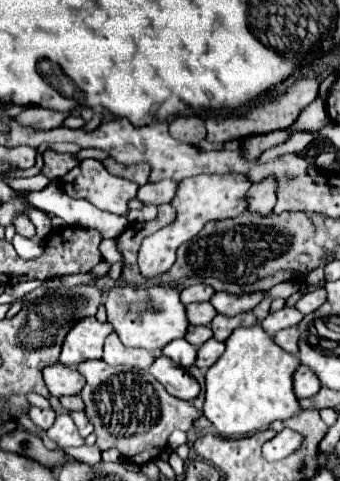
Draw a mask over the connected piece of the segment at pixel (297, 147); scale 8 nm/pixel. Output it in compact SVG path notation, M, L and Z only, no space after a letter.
M293 133L293 135L287 139L287 143L279 145L279 147L275 147L275 149L265 151L265 153L259 157L257 163L261 163L261 165L263 165L263 163L269 163L269 161L273 161L273 159L277 159L277 157L281 157L281 155L287 155L287 153L303 153L303 151L309 147L309 143L315 141L315 137L319 137L319 135L315 135L315 133Z

